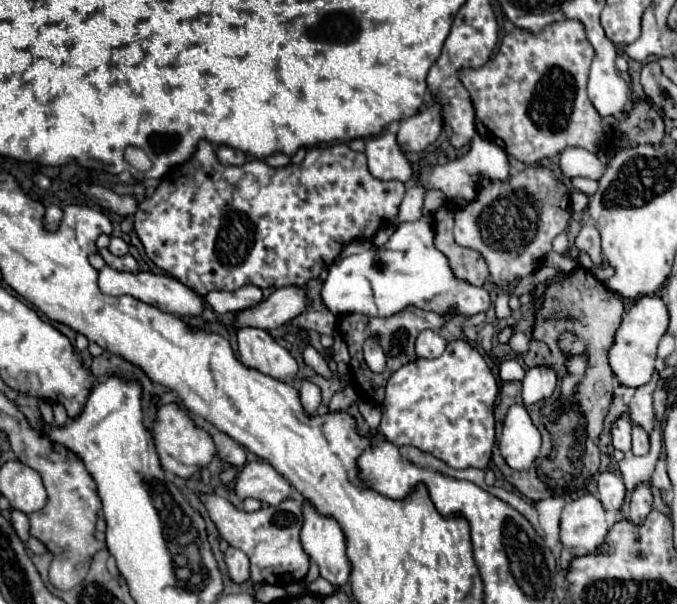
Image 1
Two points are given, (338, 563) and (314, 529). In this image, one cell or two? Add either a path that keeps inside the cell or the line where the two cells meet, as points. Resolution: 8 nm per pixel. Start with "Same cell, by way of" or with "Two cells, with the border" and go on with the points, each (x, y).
Same cell, by way of (328, 544)

